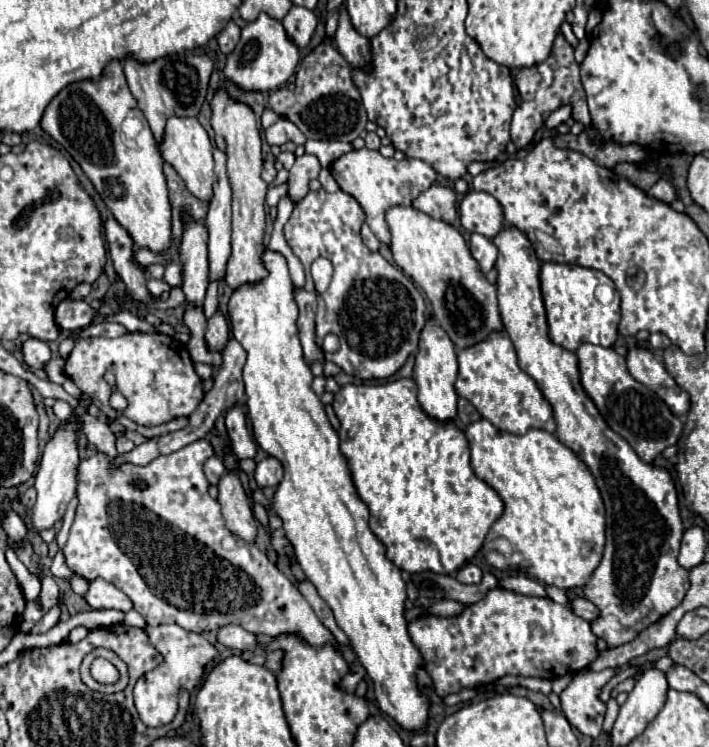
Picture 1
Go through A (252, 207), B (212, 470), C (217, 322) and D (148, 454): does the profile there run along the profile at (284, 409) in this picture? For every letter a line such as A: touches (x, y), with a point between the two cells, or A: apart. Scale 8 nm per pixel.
A: touches (261, 279)
B: apart
C: touches (229, 325)
D: touches (243, 365)

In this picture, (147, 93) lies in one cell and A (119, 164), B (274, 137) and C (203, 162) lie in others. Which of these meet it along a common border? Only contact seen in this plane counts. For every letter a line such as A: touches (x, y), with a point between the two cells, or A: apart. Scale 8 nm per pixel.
A: touches (130, 90)
B: apart
C: touches (166, 124)

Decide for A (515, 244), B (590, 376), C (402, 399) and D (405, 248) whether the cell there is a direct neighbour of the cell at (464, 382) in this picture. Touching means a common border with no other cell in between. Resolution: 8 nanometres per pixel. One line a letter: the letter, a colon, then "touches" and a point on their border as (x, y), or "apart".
A: touches (532, 379)
B: apart
C: apart
D: touches (482, 340)

